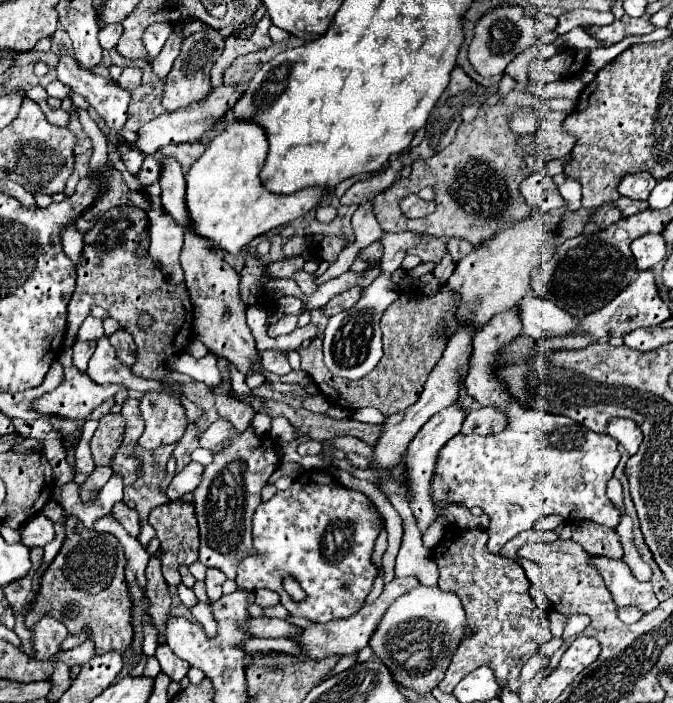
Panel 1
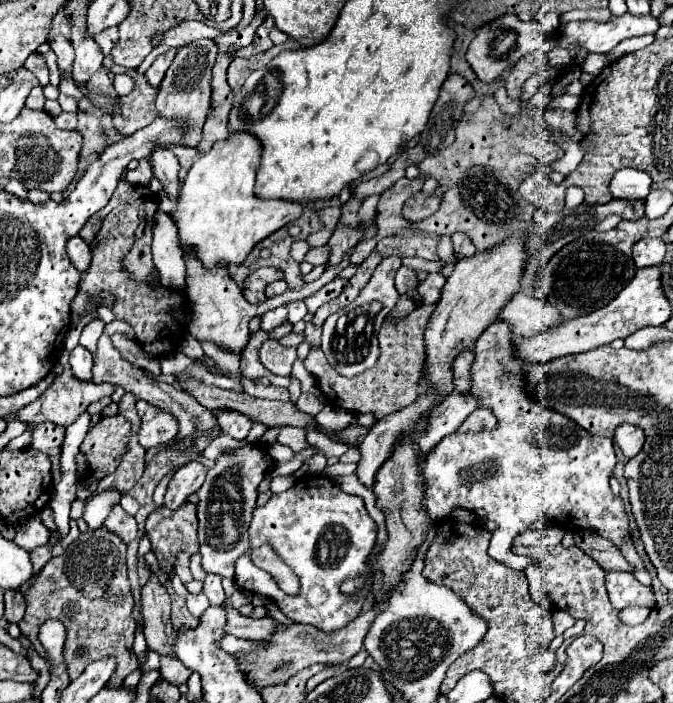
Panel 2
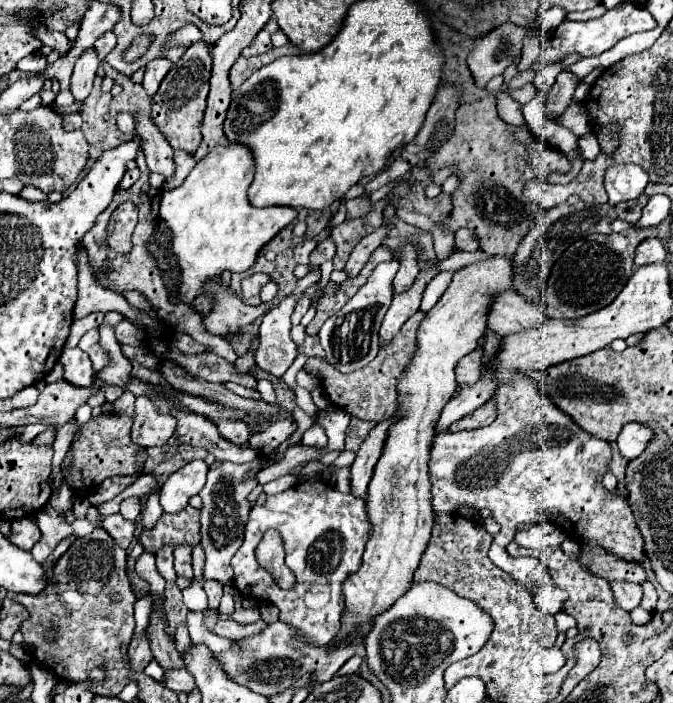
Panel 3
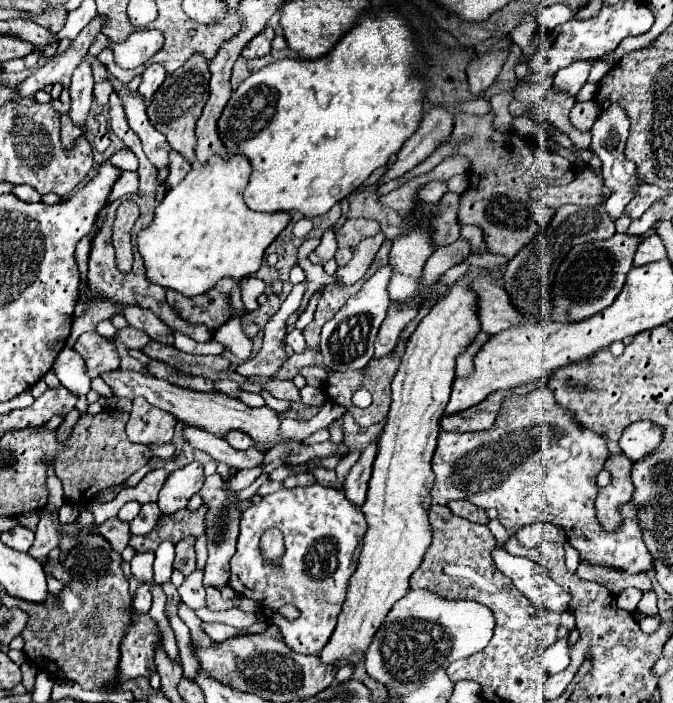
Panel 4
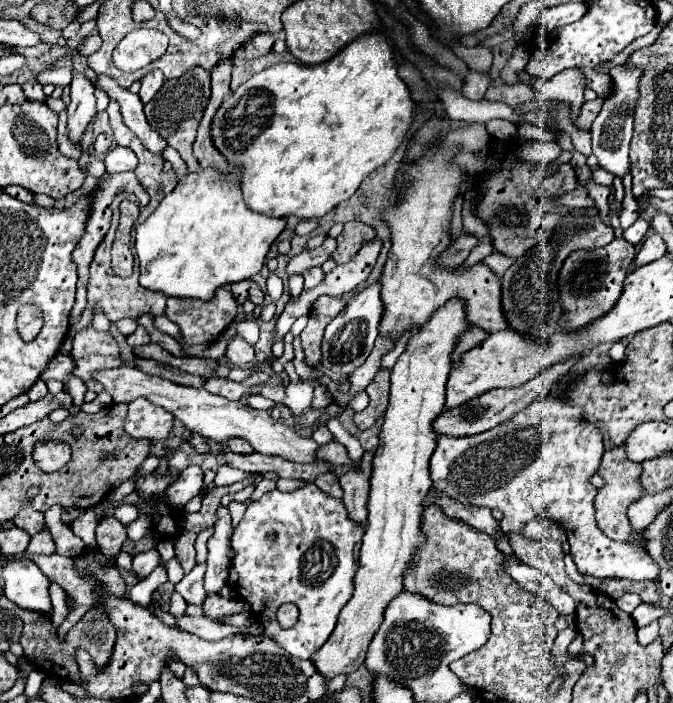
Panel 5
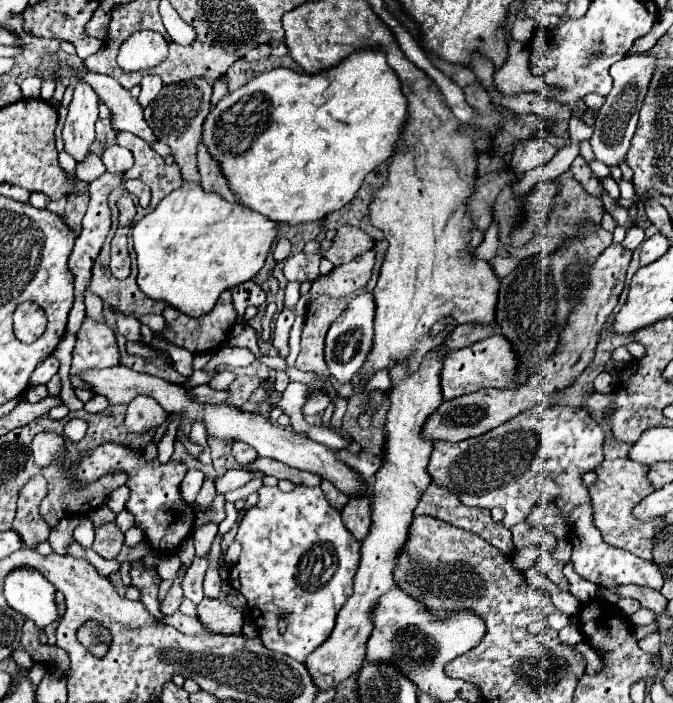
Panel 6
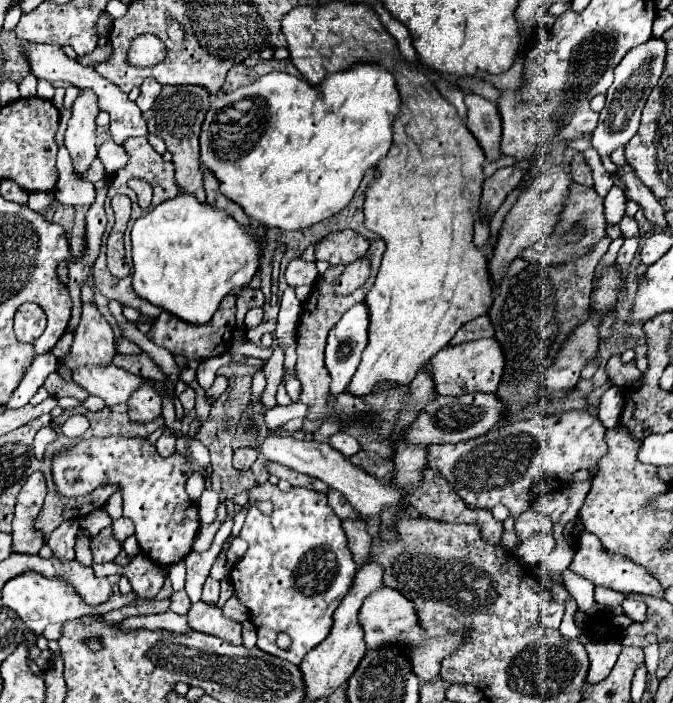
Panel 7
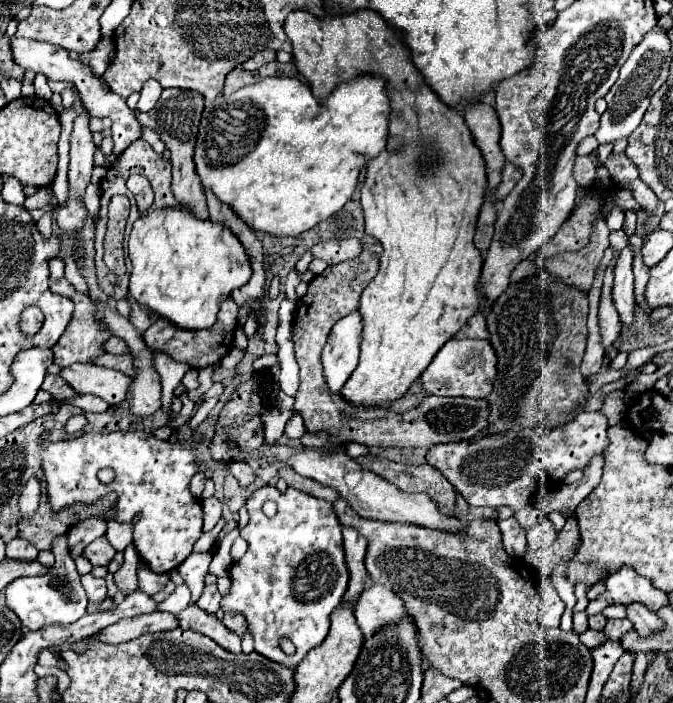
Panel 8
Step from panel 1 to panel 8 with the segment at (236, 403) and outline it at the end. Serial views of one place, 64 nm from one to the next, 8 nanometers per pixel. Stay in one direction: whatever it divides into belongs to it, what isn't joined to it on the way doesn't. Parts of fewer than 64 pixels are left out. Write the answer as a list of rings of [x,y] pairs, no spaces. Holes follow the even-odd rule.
[[[238,460],[230,464],[230,472],[234,474],[234,478],[238,480],[238,484],[240,484],[242,488],[250,486],[250,484],[256,480],[256,474],[254,474],[254,470],[252,470],[248,464],[244,464],[244,462],[238,462]]]

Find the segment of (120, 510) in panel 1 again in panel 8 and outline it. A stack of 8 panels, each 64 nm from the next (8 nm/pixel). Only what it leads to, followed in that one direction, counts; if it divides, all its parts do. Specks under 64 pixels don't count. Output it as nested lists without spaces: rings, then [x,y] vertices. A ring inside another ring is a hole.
[[[106,536],[96,538],[84,550],[84,556],[90,560],[92,566],[108,566],[108,562],[114,558],[114,554],[116,554],[116,550],[110,546]]]

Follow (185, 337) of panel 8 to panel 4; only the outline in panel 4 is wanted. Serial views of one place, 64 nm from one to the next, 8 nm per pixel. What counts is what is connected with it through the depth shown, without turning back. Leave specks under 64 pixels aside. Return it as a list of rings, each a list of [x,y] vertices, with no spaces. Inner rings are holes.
[[[232,278],[220,280],[210,292],[194,298],[186,298],[178,292],[168,290],[168,304],[172,310],[176,310],[182,320],[190,324],[204,324],[210,332],[216,332],[230,316],[232,316],[232,306],[230,306],[230,290],[234,286]]]

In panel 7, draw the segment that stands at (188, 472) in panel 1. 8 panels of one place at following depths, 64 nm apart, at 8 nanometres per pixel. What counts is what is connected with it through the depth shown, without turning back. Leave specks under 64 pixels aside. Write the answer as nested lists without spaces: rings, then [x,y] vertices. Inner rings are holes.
[[[194,472],[188,478],[188,482],[186,482],[186,492],[188,492],[188,496],[192,500],[198,500],[200,494],[202,494],[202,490],[204,490],[204,476],[200,472]]]

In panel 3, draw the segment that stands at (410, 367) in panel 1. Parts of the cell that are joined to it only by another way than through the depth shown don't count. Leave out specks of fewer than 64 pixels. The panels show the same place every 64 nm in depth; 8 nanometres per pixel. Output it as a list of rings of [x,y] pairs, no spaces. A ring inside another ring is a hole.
[[[416,312],[402,328],[400,332],[394,336],[394,340],[386,346],[380,348],[378,356],[372,360],[372,364],[368,364],[368,368],[362,368],[360,372],[350,372],[350,374],[342,374],[336,368],[332,368],[326,360],[320,358],[308,358],[308,362],[304,364],[304,370],[318,370],[320,378],[322,378],[322,388],[326,392],[326,398],[346,410],[348,414],[364,420],[364,422],[382,422],[392,418],[392,414],[396,412],[398,406],[398,392],[396,392],[396,382],[402,376],[408,360],[412,358],[414,350],[416,350],[416,330],[420,320],[424,318],[422,312]]]

